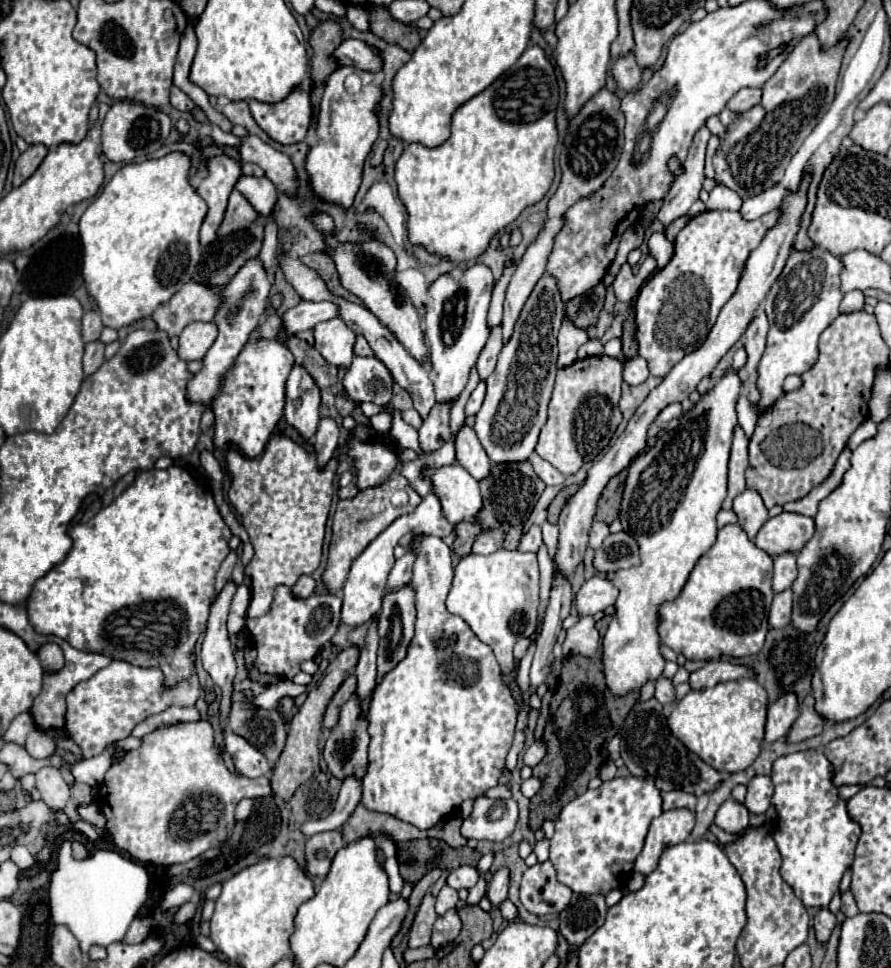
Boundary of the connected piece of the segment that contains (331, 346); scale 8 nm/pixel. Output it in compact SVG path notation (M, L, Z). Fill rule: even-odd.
M341 317L319 323L315 329L315 349L335 367L349 367L355 353L355 333L345 325Z

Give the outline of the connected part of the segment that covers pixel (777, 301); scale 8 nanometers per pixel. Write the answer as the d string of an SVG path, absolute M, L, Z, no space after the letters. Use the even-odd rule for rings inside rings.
M813 245L811 249L791 251L783 273L769 289L769 295L765 297L765 315L771 327L767 333L767 347L759 361L757 379L761 389L761 411L783 395L781 385L787 375L801 375L817 361L817 339L839 315L839 303L843 299L843 293L839 291L841 271L841 257L819 245Z

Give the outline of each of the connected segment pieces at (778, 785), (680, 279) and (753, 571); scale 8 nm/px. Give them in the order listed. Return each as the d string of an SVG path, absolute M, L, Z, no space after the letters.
M817 749L779 757L773 763L771 781L775 793L771 805L777 811L773 839L783 857L781 877L789 883L805 907L827 907L837 893L843 873L853 865L861 827L847 811L847 799L839 797L833 783L835 765Z
M773 209L755 221L743 219L739 211L703 211L693 217L675 237L675 253L665 269L657 271L639 291L635 303L635 325L637 325L637 343L639 355L649 363L649 371L655 377L665 377L673 365L677 365L687 353L699 349L707 339L707 333L717 321L719 309L735 295L739 285L739 277L743 273L743 265L751 251L763 241L767 231L777 225L781 209Z
M725 525L717 543L697 561L681 595L659 609L661 643L689 661L709 661L723 655L747 657L763 647L769 631L773 557L759 549L739 525Z

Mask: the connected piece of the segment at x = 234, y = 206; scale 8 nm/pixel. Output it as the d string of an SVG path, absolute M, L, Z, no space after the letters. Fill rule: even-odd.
M235 189L229 197L229 207L225 211L225 219L219 227L219 235L231 235L239 229L249 227L257 221L257 211L251 207L251 203Z

